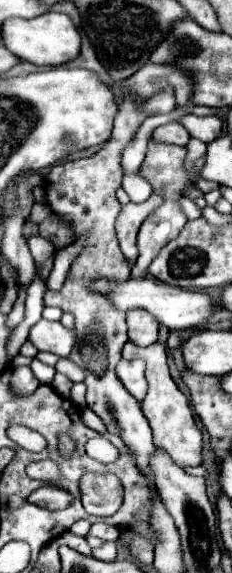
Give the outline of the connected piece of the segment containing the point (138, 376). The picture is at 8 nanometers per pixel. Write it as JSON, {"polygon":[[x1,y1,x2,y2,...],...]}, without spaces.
{"polygon":[[122,359,116,365,116,375,122,381,122,385,128,389,130,395,134,395,138,401,144,399,144,395,148,391,148,383,146,383,146,377,144,377,144,361]]}

